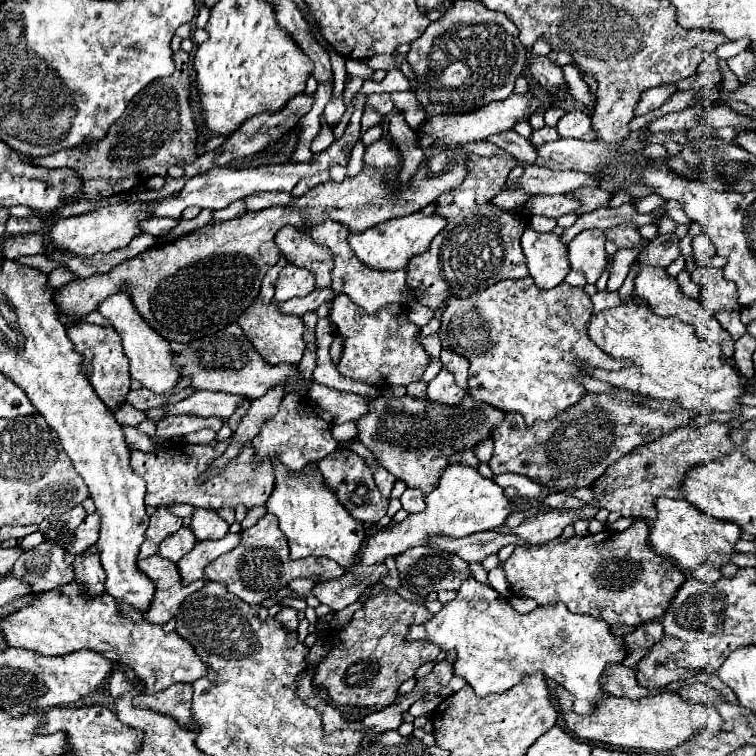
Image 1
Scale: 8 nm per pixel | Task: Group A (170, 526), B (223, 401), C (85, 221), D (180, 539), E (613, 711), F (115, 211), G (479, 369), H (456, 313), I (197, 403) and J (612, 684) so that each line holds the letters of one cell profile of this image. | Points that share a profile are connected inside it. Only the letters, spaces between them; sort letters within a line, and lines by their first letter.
A
B I
C F
D
E
G H
J

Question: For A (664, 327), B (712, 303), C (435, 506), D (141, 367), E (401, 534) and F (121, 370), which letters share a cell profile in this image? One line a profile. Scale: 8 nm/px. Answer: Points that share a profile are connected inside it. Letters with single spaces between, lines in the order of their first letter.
A
B
C E
D
F

